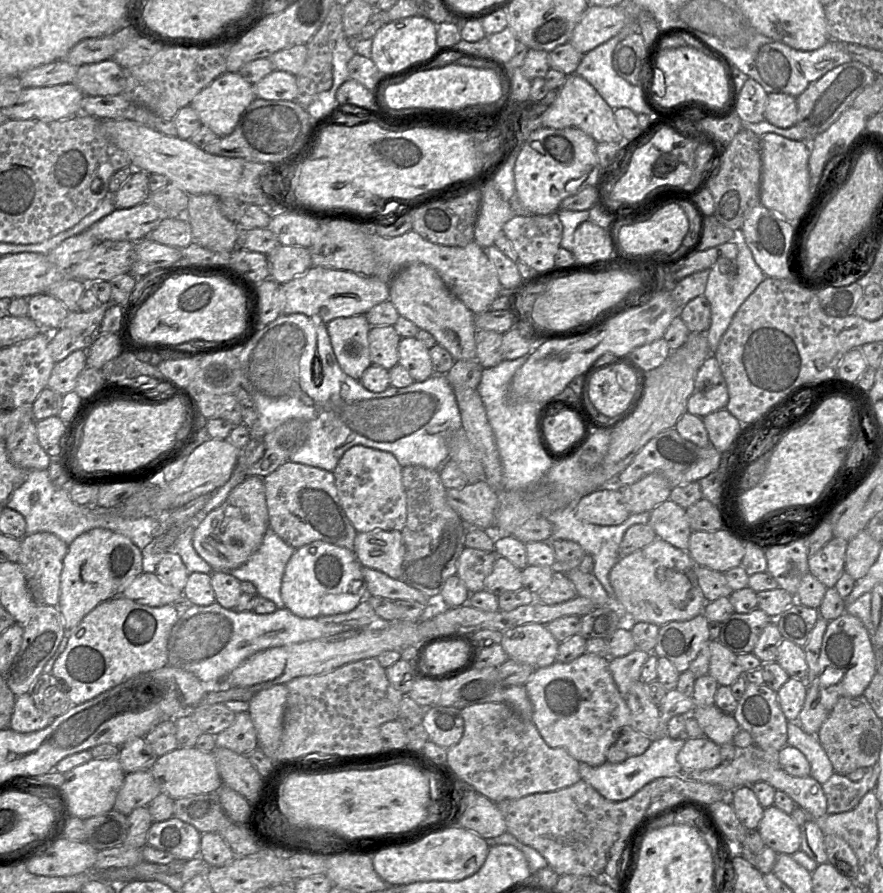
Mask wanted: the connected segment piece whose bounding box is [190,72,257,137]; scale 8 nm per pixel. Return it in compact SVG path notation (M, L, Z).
M225 72L203 88L190 105L202 125L223 137L234 130L243 111L256 98L253 84L238 72Z

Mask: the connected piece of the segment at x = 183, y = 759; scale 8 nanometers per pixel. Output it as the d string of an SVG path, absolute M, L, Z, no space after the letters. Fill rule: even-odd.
M178 747L158 757L149 771L159 784L161 792L173 800L198 794L217 793L223 785L213 752L204 752L196 747Z

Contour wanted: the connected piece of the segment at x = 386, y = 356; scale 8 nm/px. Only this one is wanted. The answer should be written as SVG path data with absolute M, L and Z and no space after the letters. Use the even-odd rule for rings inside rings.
M394 325L372 326L368 334L372 364L387 370L398 365L401 339Z

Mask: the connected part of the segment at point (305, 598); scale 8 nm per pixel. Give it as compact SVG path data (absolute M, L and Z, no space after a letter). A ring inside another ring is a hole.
M314 541L295 550L282 577L280 595L285 608L300 618L347 613L367 597L367 587L355 553Z

